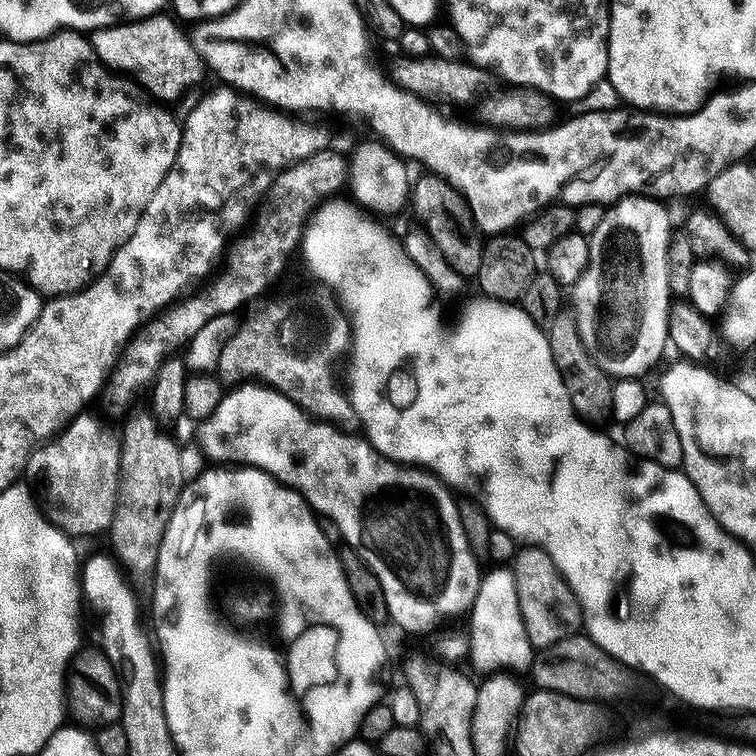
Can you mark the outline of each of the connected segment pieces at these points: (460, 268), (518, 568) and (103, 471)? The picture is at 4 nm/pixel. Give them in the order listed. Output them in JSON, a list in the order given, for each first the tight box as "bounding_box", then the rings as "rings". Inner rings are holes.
[{"bounding_box":[410,174,485,278],"rings":[[[424,174],[420,181],[415,181],[414,191],[410,196],[411,207],[416,207],[420,215],[423,231],[442,250],[442,258],[459,274],[465,278],[476,278],[479,267],[482,266],[482,256],[485,248],[485,237],[476,225],[472,216],[472,207],[468,204],[463,193],[450,183],[435,174]]]},{"bounding_box":[510,546,584,649],"rings":[[[524,546],[517,551],[510,567],[514,590],[518,590],[518,610],[526,626],[526,638],[530,638],[533,649],[549,648],[554,642],[562,642],[562,638],[575,636],[581,631],[584,614],[578,598],[558,566],[554,566],[550,554],[535,546]]]},{"bounding_box":[27,414,120,538],"rings":[[[81,414],[60,429],[51,442],[37,447],[32,453],[27,471],[33,472],[44,487],[42,511],[56,527],[73,538],[107,533],[114,518],[116,499],[120,493],[120,436],[112,433],[96,416]]]}]

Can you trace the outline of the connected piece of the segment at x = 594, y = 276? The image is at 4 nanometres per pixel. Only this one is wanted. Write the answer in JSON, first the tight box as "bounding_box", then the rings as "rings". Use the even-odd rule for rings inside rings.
{"bounding_box":[571,194,674,378],"rings":[[[647,194],[624,196],[605,211],[598,230],[587,237],[588,264],[571,285],[572,306],[576,310],[576,328],[596,365],[613,378],[640,378],[660,360],[664,347],[669,347],[668,318],[670,291],[668,288],[667,248],[674,223],[659,199]]]}

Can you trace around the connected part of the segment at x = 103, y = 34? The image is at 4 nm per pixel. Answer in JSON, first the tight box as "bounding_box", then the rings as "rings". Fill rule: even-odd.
{"bounding_box":[90,15,206,102],"rings":[[[164,15],[113,22],[109,28],[95,29],[90,39],[96,57],[103,62],[105,68],[125,77],[133,76],[145,88],[143,91],[149,97],[160,102],[169,102],[168,100],[178,99],[187,88],[202,83],[206,67],[193,46],[189,33],[183,32],[179,28],[181,25],[171,15]]]}

